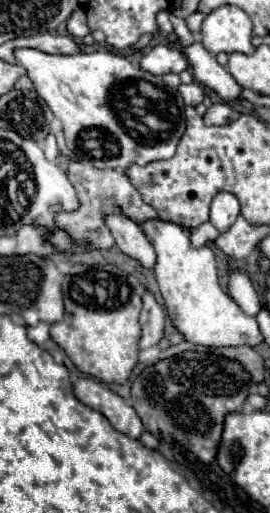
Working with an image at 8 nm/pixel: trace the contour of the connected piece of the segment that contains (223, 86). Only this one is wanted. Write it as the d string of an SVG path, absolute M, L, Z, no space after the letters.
M193 42L191 46L183 46L183 54L189 60L193 68L193 76L201 86L217 92L217 96L223 102L237 104L239 100L243 100L241 86L227 72L227 68L217 64L215 54L207 52L199 42Z

